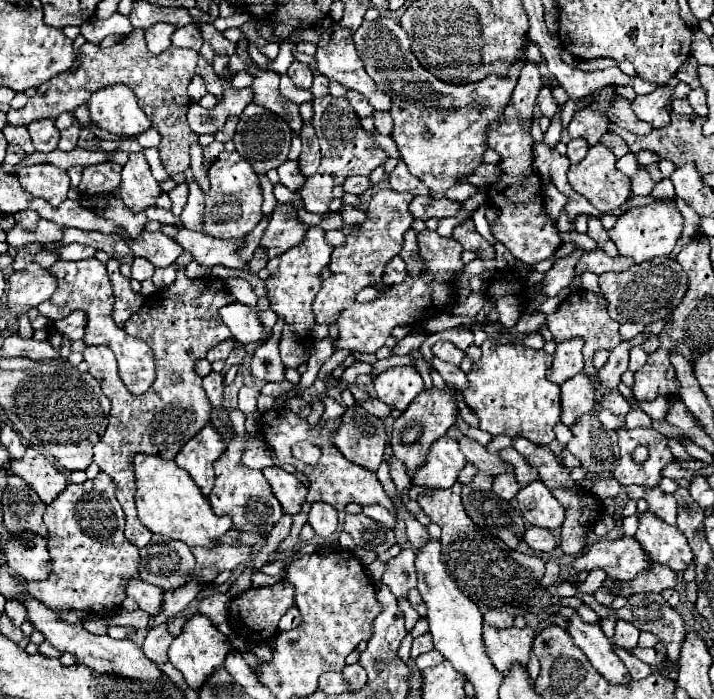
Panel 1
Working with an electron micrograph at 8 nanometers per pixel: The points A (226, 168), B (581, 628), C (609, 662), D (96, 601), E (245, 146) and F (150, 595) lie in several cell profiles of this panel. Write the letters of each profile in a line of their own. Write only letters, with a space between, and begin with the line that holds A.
A
B C
D
E
F

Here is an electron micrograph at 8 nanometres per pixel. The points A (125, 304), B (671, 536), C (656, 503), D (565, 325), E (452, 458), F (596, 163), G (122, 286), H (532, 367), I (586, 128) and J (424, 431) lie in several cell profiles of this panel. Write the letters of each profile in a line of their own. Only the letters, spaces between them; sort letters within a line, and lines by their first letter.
A G
B
C
D
E
F
H
I
J

